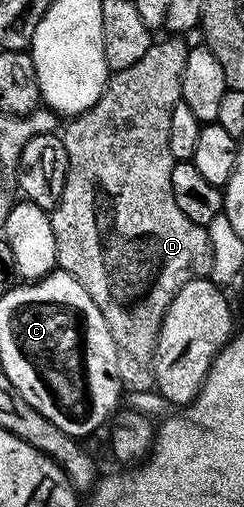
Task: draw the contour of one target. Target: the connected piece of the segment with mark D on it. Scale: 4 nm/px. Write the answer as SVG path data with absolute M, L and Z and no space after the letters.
M175 35L168 36L166 39L168 41L156 40L151 44L149 51L145 51L145 55L141 55L141 59L137 59L137 63L133 63L133 67L114 70L108 76L107 86L101 99L97 99L97 103L93 103L91 109L86 109L84 113L72 116L68 120L71 122L68 123L67 130L65 130L65 125L61 133L67 152L65 187L61 191L61 199L55 204L54 209L50 210L53 239L57 247L55 259L58 268L73 275L73 279L77 279L77 283L81 283L81 287L85 287L85 291L89 291L89 299L93 299L93 303L97 303L97 311L101 311L101 315L105 315L105 323L113 335L113 343L119 349L119 376L124 386L133 392L145 392L155 385L155 376L148 369L157 343L157 335L161 331L161 323L169 303L173 303L177 291L181 291L181 287L193 278L210 278L213 267L213 247L210 243L208 230L202 225L193 223L193 219L186 217L181 212L181 207L177 207L177 199L173 199L171 172L176 161L171 158L169 151L169 118L173 116L173 107L181 99L179 95L181 71L185 71L185 55L189 45L188 42L183 42L186 40Z

